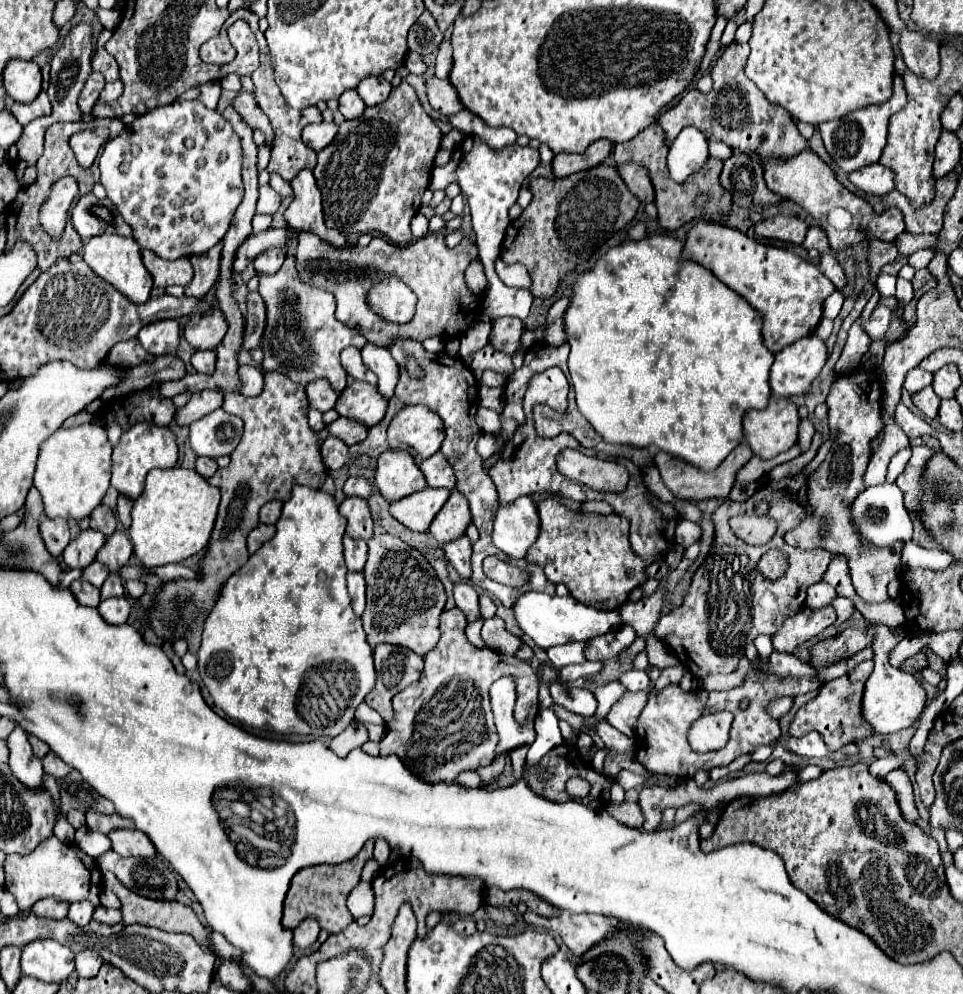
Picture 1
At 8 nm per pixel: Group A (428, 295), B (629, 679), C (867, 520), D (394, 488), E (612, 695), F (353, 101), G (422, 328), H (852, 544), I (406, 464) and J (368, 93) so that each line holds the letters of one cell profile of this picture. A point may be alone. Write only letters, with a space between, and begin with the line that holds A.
A G
B
C
D I
E
F
H
J

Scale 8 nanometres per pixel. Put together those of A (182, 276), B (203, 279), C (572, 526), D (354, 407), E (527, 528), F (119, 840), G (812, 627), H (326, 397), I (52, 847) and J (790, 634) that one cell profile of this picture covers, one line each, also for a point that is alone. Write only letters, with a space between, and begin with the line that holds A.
A
B
C
D
E
F
G J
H
I

